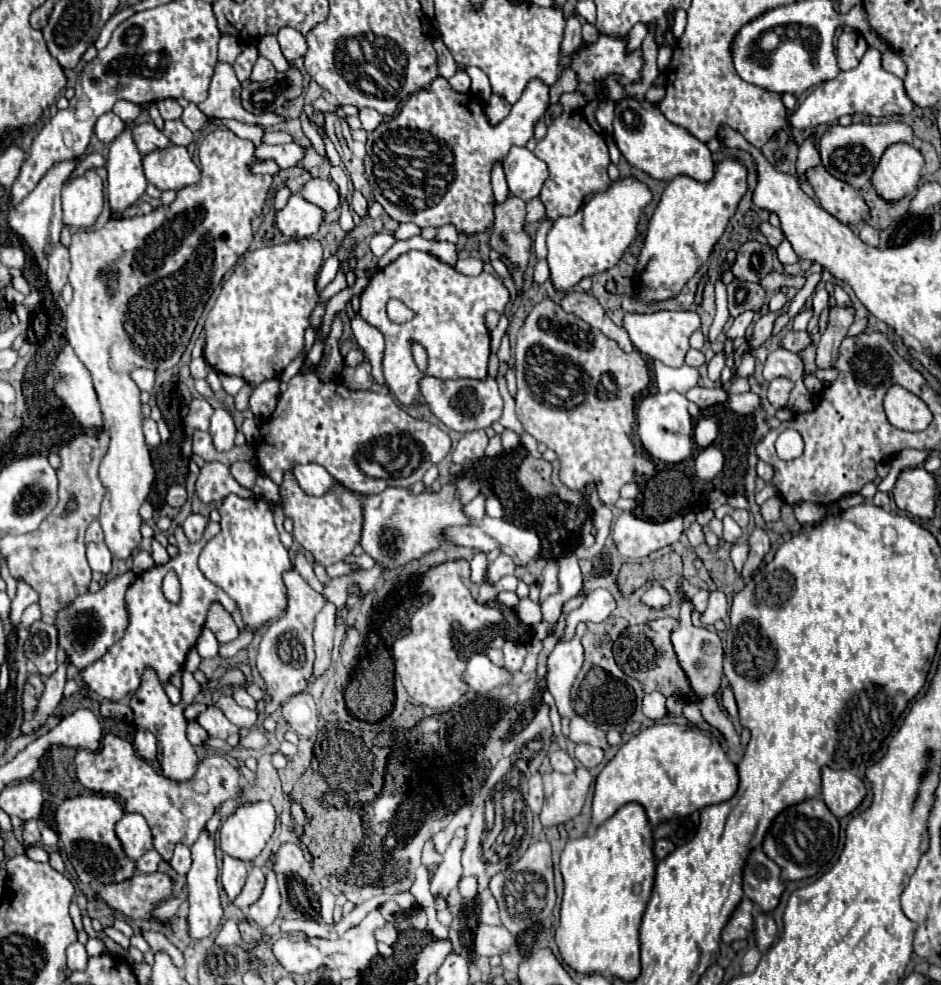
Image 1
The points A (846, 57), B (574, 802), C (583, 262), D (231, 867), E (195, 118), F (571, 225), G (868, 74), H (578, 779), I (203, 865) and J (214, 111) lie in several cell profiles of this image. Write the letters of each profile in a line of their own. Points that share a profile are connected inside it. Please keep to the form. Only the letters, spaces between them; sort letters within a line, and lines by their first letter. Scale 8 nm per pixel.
A
B H
C F
D
E
G
I
J

